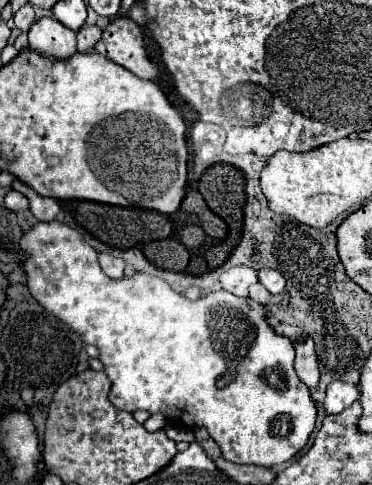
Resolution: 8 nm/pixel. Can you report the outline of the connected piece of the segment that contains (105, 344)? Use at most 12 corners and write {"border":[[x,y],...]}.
{"border":[[60,221],[32,297],[100,349],[110,401],[276,467],[316,403],[260,303],[108,279]]}

